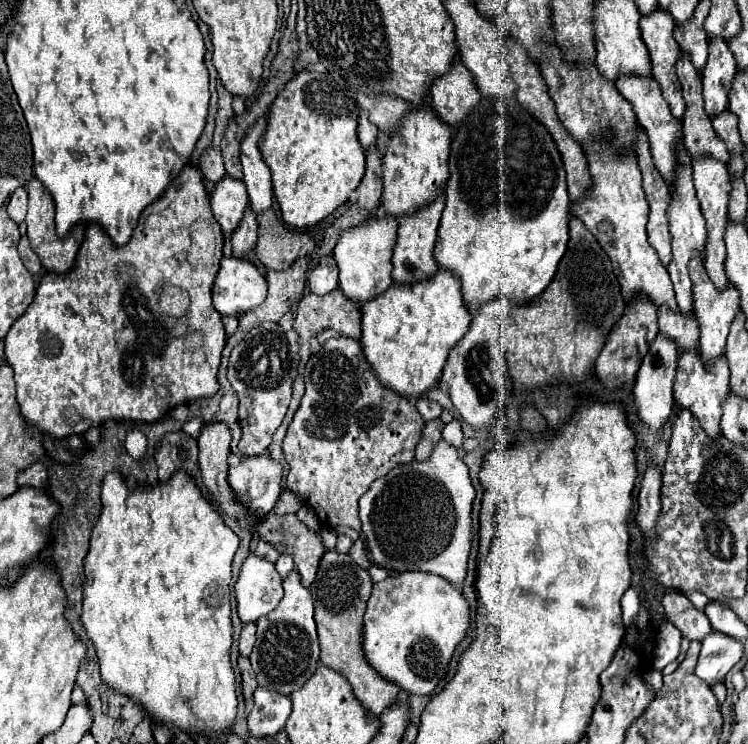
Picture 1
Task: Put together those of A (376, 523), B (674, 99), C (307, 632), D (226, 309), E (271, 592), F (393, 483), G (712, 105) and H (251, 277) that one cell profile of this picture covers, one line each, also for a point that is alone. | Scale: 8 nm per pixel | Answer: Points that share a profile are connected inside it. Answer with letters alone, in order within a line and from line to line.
A F
B
C
D H
E
G

